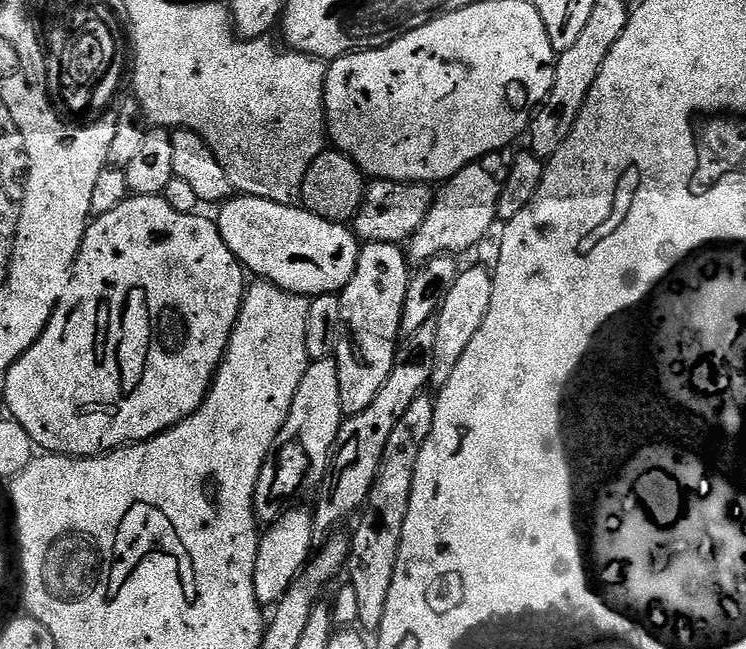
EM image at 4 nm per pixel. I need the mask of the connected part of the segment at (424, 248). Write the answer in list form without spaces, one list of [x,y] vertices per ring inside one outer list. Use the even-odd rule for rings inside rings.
[[[480,162],[466,166],[435,193],[430,214],[426,214],[426,220],[406,244],[406,255],[413,265],[425,264],[435,256],[468,252],[491,230],[492,224],[497,223],[496,211],[502,184],[484,166]]]

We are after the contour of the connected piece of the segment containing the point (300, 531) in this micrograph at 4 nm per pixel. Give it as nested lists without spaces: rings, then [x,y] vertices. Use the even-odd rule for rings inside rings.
[[[289,507],[277,520],[267,525],[268,533],[259,537],[254,562],[254,594],[261,606],[275,606],[290,590],[314,552],[312,514],[306,507]]]

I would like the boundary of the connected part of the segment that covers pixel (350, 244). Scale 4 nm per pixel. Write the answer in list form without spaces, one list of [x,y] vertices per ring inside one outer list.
[[[236,194],[219,205],[220,216],[215,217],[222,242],[230,246],[237,260],[244,265],[253,277],[292,292],[295,296],[331,296],[343,292],[356,269],[360,257],[361,241],[357,240],[351,227],[335,220],[327,220],[318,214],[309,212],[295,203],[279,204],[264,197]]]

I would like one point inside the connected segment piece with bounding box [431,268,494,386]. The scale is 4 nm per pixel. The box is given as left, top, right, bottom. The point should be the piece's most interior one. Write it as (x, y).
(464, 309)

